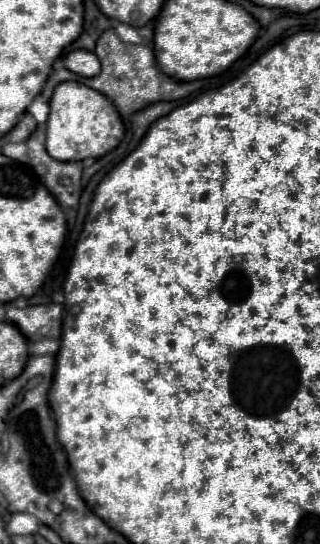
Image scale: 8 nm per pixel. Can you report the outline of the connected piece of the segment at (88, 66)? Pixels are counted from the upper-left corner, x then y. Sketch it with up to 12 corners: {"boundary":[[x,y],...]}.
{"boundary":[[77,49],[63,57],[69,71],[95,77],[101,63],[93,51]]}

